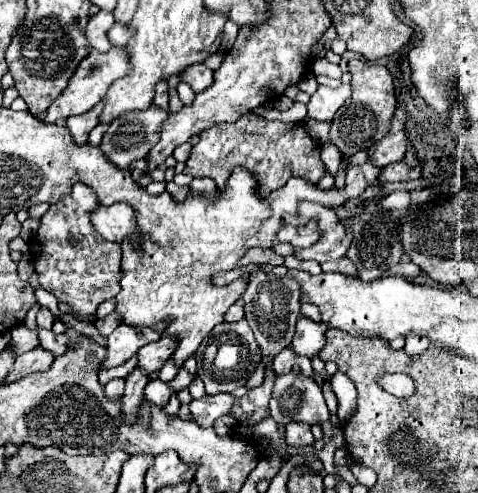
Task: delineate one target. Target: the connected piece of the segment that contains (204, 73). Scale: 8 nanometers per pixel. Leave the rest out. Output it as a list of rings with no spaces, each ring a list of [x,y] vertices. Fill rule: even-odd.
[[[195,64],[181,74],[181,80],[187,82],[195,92],[203,92],[213,84],[213,74],[215,72],[209,70],[205,64]]]

